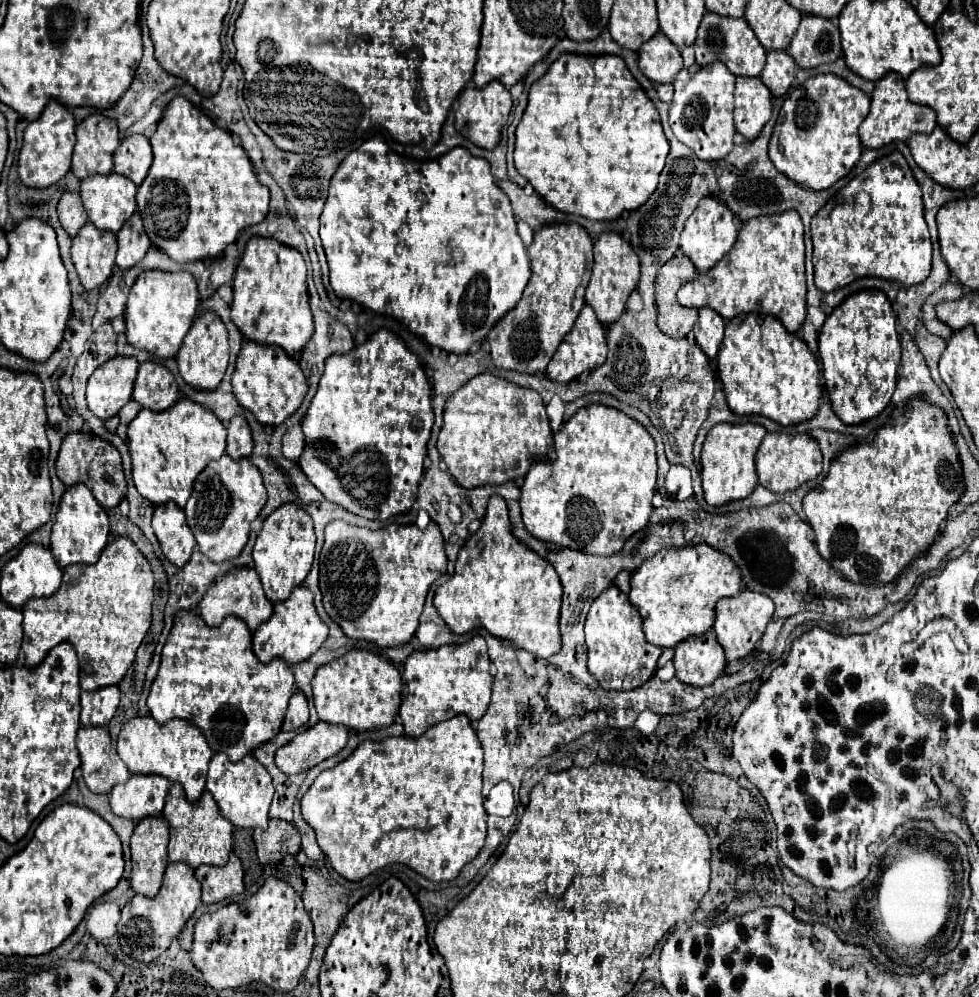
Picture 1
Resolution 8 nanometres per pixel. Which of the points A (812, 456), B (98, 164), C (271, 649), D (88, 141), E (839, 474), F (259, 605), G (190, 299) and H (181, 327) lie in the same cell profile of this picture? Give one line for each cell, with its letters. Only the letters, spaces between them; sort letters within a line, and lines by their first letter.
A
B D
C
E
F
G H

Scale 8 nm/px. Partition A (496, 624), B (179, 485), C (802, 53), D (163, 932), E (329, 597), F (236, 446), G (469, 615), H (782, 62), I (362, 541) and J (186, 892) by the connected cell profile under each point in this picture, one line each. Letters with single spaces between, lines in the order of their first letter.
A G
B
C
D J
E I
F
H

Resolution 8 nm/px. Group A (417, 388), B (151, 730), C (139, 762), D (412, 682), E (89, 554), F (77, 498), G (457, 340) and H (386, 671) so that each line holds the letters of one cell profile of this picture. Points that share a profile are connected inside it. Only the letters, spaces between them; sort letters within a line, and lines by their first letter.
A
B C
D
E F
G
H

